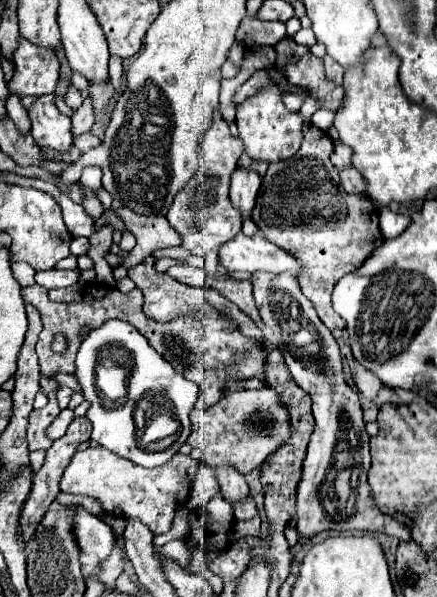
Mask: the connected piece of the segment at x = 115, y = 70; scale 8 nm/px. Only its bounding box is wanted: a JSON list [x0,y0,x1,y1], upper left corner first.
[109,56,122,93]

